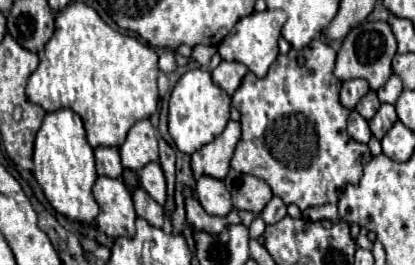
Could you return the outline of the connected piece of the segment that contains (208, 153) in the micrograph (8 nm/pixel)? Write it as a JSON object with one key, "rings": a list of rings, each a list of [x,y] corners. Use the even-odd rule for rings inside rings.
{"rings":[[[230,120],[226,130],[214,142],[192,154],[190,166],[194,178],[198,180],[200,176],[210,176],[216,180],[224,180],[230,170],[230,158],[234,154],[238,140],[240,140],[240,124]]]}

